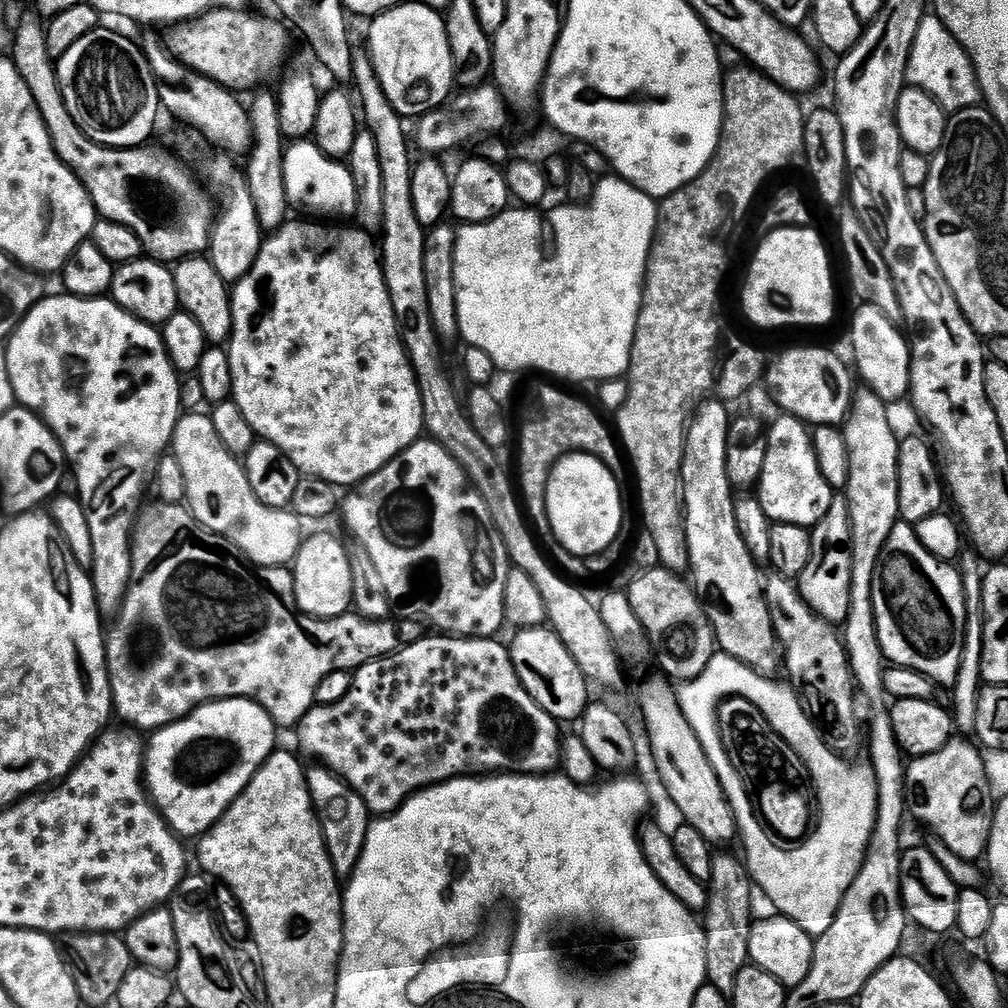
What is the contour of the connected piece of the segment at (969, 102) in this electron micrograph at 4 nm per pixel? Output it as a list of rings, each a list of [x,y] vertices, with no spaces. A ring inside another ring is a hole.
[[[935,14],[925,15],[922,27],[924,33],[917,34],[912,47],[916,60],[908,60],[907,83],[934,97],[944,107],[945,113],[955,114],[963,108],[977,107],[981,103],[982,93],[980,83],[976,81],[976,68],[968,56],[968,51],[954,39],[948,27]],[[932,40],[936,40],[936,48],[942,49],[941,52],[932,52],[932,56],[940,56],[940,64],[924,64],[924,60],[928,60],[928,43]],[[921,42],[924,48],[920,48]]]

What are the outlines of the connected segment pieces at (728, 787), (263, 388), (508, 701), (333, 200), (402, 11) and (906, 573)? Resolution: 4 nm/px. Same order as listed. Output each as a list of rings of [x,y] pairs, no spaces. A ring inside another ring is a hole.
[[[717,654],[697,680],[687,681],[681,687],[684,689],[678,692],[678,699],[680,709],[686,714],[686,722],[690,722],[694,734],[698,734],[698,742],[702,742],[702,750],[706,750],[730,802],[739,839],[744,839],[743,859],[753,885],[768,895],[769,902],[776,907],[773,909],[779,915],[802,926],[808,936],[819,938],[826,934],[826,930],[830,930],[846,890],[850,890],[864,864],[864,855],[876,825],[876,779],[871,771],[859,772],[848,765],[851,763],[845,757],[833,752],[821,738],[816,721],[808,715],[799,695],[791,687],[783,688],[776,682],[775,679],[759,676],[753,668],[748,668],[732,656]],[[734,696],[754,702],[770,726],[774,726],[776,733],[798,755],[806,758],[820,803],[820,822],[814,835],[800,848],[789,850],[770,842],[766,830],[758,822],[744,779],[738,770],[734,770],[726,754],[716,711],[723,700]]]
[[[289,219],[265,239],[252,269],[240,280],[235,281],[231,289],[232,335],[226,344],[233,370],[231,399],[235,400],[242,414],[246,414],[246,420],[250,422],[250,426],[254,426],[257,437],[278,446],[278,450],[285,452],[290,462],[294,462],[294,466],[298,466],[298,470],[304,476],[313,476],[337,486],[355,486],[363,482],[367,476],[372,476],[392,463],[401,452],[405,452],[411,444],[421,439],[426,428],[424,395],[420,392],[420,383],[412,369],[412,359],[408,357],[408,351],[404,348],[400,335],[400,323],[394,312],[394,302],[390,298],[390,290],[384,277],[384,262],[377,241],[375,244],[371,234],[363,232],[360,228],[335,228],[332,225],[335,223],[332,222],[300,219],[304,220]]]
[[[428,634],[425,640],[416,640],[409,648],[401,647],[387,658],[372,660],[355,669],[355,689],[339,706],[317,706],[305,716],[305,721],[298,726],[300,744],[308,752],[317,756],[336,775],[341,776],[349,786],[368,804],[369,813],[377,817],[397,812],[411,796],[431,788],[434,784],[443,784],[446,780],[468,778],[473,774],[548,774],[552,767],[560,764],[561,725],[522,686],[514,670],[511,651],[504,648],[496,638],[455,638],[443,634]]]
[[[302,139],[287,145],[284,177],[288,203],[293,209],[301,208],[304,211],[301,213],[316,218],[336,218],[332,216],[352,216],[361,211],[360,189],[352,176],[351,167],[339,159],[327,156],[315,142]]]
[[[401,2],[398,7],[382,13],[371,21],[372,29],[368,32],[368,52],[372,55],[370,66],[376,71],[376,77],[386,98],[390,98],[390,106],[394,106],[394,110],[402,118],[419,118],[445,107],[453,95],[452,88],[457,87],[456,67],[444,22],[445,17],[439,11],[421,2]]]
[[[898,522],[884,547],[874,582],[878,642],[889,665],[909,668],[941,686],[955,685],[964,657],[968,611],[964,580],[951,563],[934,558],[918,542],[915,527]]]

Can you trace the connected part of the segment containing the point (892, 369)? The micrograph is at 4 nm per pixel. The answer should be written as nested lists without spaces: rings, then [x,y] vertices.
[[[867,302],[861,303],[862,306],[852,316],[852,356],[856,359],[854,363],[855,371],[862,379],[868,383],[867,391],[871,395],[877,396],[884,401],[885,405],[892,406],[895,400],[900,400],[909,395],[912,391],[912,350],[910,340],[907,335],[903,336],[899,332],[897,325],[882,310],[878,310],[874,305]]]

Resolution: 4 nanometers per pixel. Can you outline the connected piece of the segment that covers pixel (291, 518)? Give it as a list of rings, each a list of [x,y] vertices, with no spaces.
[[[181,415],[170,448],[175,460],[182,466],[182,474],[186,482],[187,507],[194,514],[194,518],[202,522],[202,526],[234,542],[260,568],[283,568],[295,561],[306,539],[305,525],[295,512],[274,509],[258,500],[258,495],[250,486],[250,478],[244,470],[243,463],[224,448],[222,438],[218,436],[218,430],[214,430],[211,415]]]

